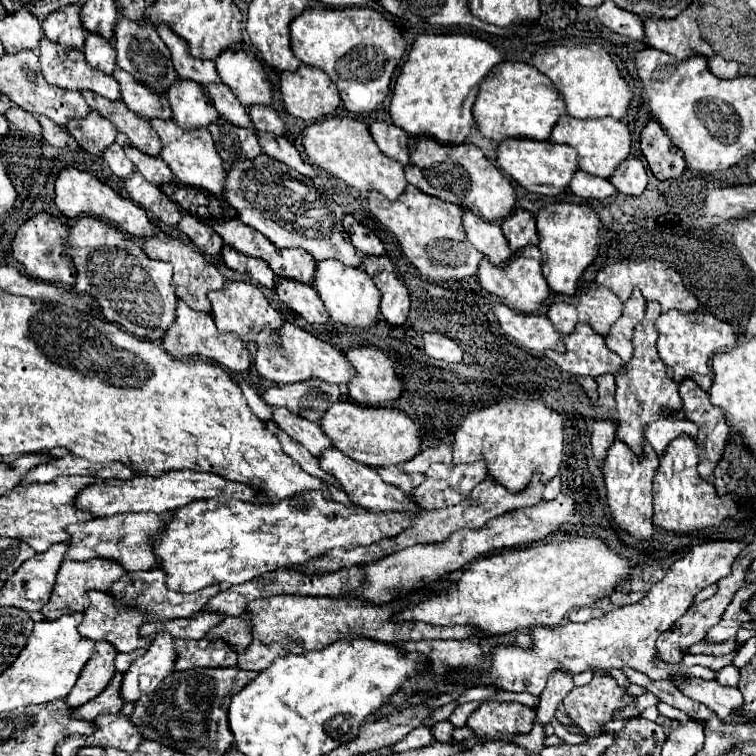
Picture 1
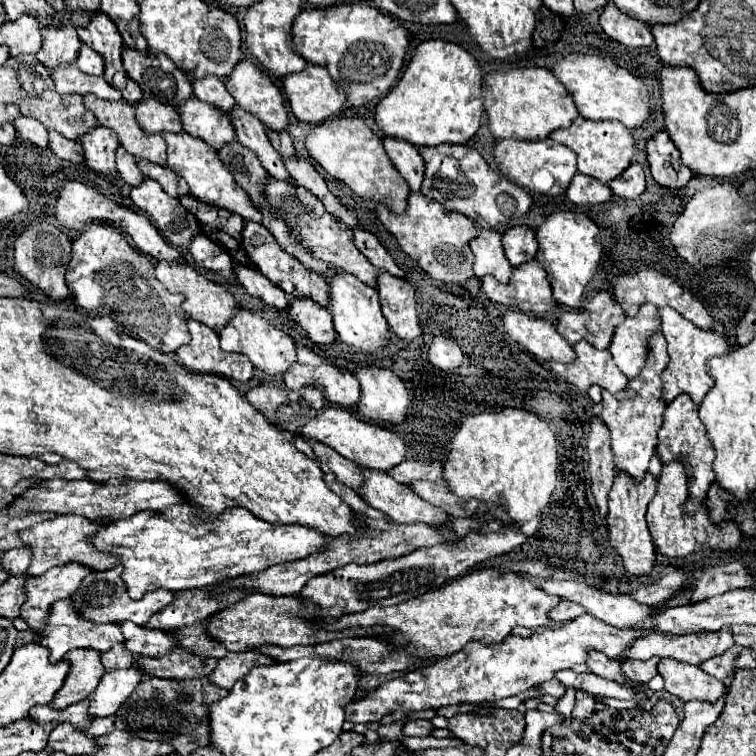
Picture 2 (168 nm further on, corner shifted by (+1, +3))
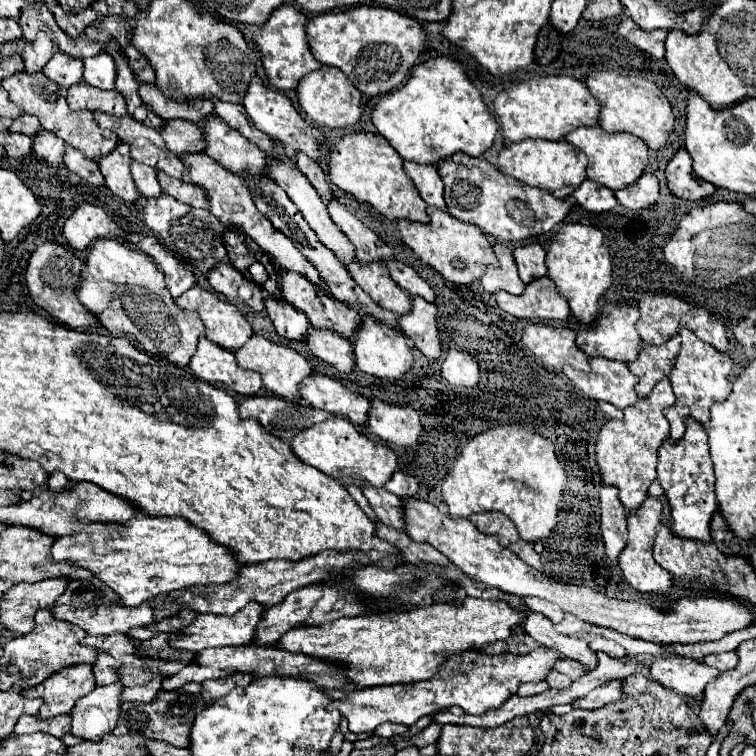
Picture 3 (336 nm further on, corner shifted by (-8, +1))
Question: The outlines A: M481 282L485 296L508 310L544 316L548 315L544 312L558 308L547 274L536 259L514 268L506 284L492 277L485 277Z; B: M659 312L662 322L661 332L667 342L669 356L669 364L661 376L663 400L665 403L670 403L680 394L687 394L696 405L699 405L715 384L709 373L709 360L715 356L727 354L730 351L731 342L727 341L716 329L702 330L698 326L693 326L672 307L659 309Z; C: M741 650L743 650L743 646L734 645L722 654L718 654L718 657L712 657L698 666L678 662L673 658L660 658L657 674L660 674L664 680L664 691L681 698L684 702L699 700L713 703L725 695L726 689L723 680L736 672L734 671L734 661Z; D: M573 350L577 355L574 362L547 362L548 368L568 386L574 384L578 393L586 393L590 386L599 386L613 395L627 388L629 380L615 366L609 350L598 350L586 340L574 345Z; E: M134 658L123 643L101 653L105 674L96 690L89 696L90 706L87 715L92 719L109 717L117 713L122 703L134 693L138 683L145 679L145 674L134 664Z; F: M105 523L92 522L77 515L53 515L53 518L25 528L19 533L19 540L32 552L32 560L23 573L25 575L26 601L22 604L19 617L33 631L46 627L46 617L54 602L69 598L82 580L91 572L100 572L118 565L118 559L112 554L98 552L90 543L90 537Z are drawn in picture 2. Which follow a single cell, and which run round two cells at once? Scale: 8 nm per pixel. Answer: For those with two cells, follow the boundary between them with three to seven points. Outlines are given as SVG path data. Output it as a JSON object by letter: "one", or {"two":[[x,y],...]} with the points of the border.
{"A":"one","B":"one","C":{"two":[[698,665],[710,673],[722,681]]},"D":"one","E":{"two":[[134,664],[119,669],[105,673]]},"F":{"two":[[91,571],[76,561],[70,561],[53,565],[39,575],[27,577]]}}

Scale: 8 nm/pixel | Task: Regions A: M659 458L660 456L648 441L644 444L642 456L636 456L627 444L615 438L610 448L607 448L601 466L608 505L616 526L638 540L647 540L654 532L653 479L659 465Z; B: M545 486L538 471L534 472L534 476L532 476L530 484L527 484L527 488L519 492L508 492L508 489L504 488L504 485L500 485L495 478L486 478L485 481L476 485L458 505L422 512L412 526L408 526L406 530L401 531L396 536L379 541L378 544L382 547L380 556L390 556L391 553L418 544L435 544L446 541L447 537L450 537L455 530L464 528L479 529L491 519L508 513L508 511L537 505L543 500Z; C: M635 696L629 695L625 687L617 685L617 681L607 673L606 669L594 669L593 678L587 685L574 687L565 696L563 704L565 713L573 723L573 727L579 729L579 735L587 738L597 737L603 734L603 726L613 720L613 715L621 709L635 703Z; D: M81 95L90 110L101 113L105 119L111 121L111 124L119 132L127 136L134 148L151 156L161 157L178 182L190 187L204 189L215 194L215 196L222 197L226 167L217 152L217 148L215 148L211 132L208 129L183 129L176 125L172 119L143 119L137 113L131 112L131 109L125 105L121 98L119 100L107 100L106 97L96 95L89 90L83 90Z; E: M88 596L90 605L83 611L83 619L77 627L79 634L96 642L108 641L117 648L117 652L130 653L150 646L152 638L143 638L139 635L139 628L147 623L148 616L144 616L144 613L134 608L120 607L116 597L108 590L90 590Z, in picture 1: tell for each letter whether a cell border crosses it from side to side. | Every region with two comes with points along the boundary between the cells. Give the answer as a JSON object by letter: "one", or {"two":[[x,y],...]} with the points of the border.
{"A":"one","B":"one","C":"one","D":{"two":[[149,120],[148,123],[159,137],[161,143],[159,155]]},"E":"one"}

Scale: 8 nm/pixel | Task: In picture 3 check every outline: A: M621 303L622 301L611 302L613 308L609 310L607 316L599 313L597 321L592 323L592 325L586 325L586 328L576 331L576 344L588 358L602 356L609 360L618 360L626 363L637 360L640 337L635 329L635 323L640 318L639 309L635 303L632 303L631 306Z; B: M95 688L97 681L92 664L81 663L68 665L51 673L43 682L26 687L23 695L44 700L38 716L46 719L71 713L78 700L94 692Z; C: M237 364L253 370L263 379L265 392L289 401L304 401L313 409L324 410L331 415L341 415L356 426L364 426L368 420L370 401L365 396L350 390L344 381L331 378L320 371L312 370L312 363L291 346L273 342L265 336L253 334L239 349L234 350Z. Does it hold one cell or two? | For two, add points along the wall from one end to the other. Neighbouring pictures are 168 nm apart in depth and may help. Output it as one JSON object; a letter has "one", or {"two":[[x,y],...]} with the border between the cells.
{"A":"one","B":"one","C":{"two":[[314,371],[297,385],[301,399]]}}

